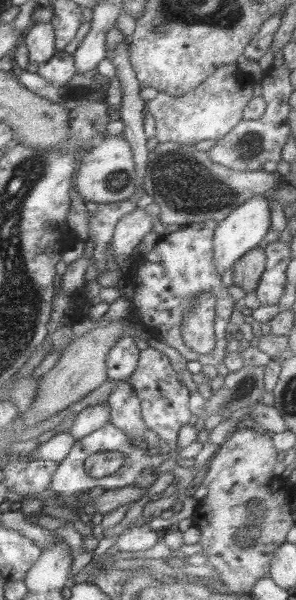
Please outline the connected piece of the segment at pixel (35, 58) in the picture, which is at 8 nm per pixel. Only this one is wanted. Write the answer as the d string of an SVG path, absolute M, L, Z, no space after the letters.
M51 22L35 23L27 29L24 42L30 49L30 61L47 64L60 51L57 48L57 32Z

